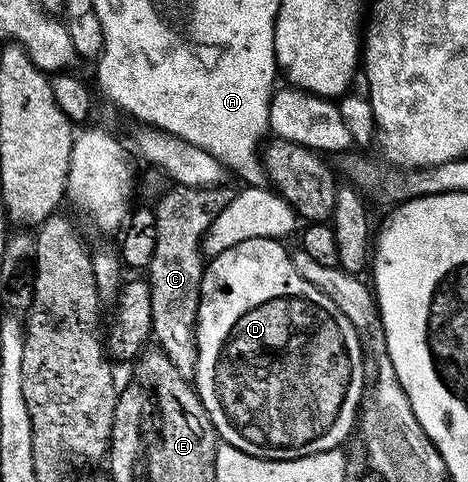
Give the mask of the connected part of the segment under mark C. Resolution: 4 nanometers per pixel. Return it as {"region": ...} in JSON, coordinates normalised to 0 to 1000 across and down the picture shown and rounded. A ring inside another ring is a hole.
{"region":[[[372,386],[335,409],[329,442],[333,444],[333,519],[325,527],[325,544],[316,558],[316,587],[321,593],[321,616],[325,618],[327,699],[340,722],[353,732],[376,768],[397,786],[415,778],[417,755],[423,749],[421,714],[421,666],[423,637],[427,635],[427,593],[432,591],[432,568],[436,562],[436,533],[427,521],[432,492],[438,490],[457,446],[494,411],[481,388],[459,386],[453,390],[395,390]]]}

